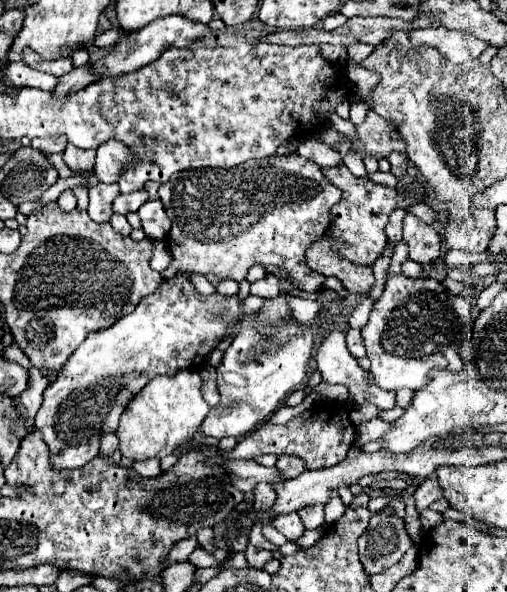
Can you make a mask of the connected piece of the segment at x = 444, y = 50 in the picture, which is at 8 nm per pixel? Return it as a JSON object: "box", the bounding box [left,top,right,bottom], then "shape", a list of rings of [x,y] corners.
{"box":[411,26,487,64],"shape":[[[443,26],[411,30],[411,42],[413,46],[421,46],[421,44],[433,46],[441,54],[445,54],[451,62],[457,62],[457,64],[479,58],[479,54],[487,48],[487,42],[473,36],[471,32],[449,30]]]}

